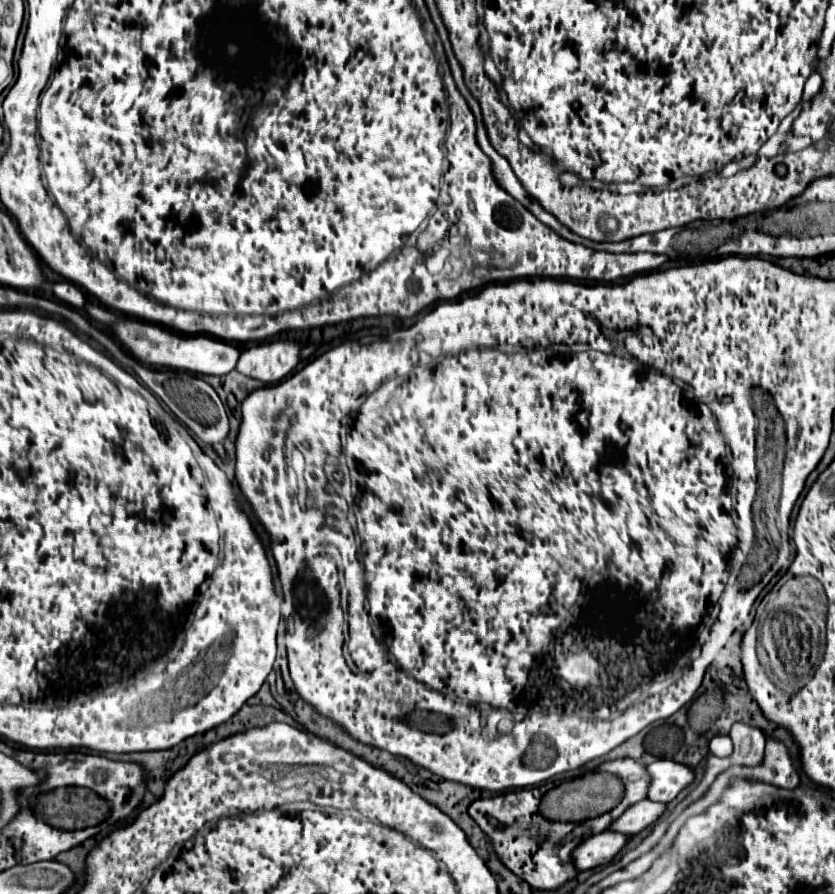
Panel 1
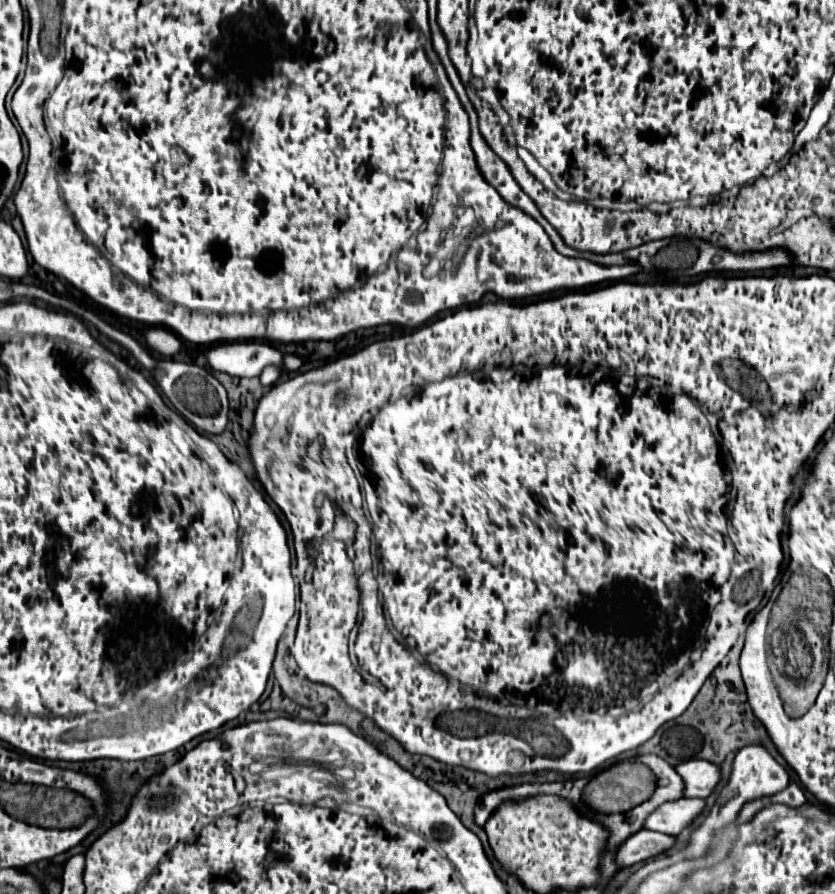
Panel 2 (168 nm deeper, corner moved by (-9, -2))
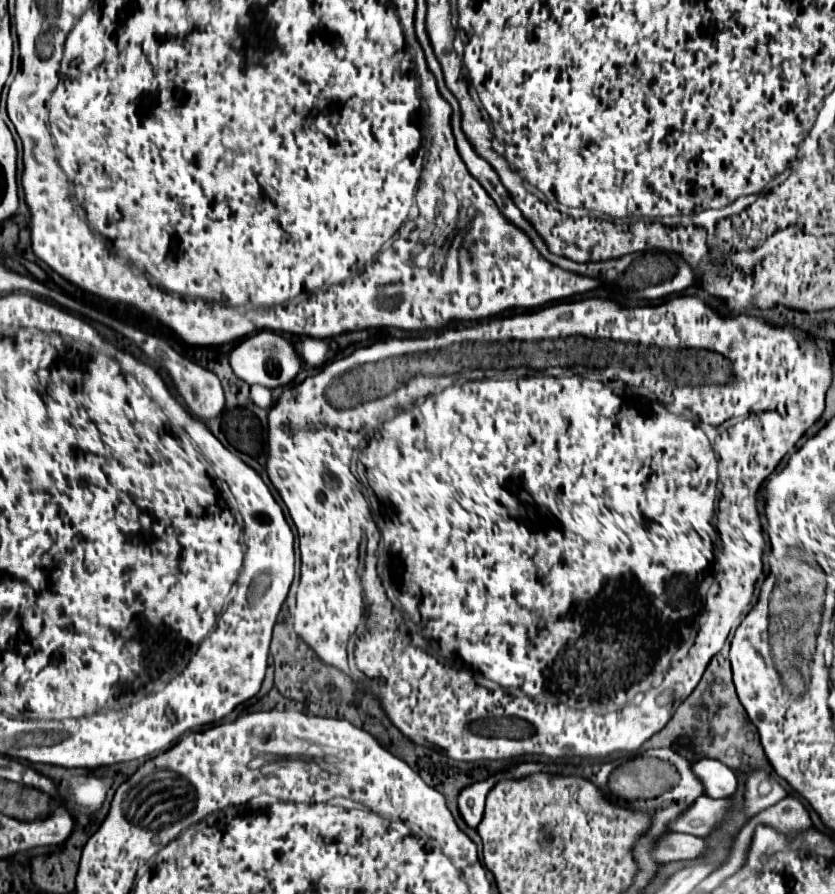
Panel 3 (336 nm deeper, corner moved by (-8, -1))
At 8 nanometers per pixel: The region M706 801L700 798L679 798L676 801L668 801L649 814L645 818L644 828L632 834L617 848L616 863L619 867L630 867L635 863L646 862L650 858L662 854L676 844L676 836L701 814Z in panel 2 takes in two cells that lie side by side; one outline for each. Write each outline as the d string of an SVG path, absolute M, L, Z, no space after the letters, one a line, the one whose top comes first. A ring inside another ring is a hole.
M679 798L665 802L645 818L644 828L677 836L701 814L705 803L700 798Z
M642 828L617 848L616 863L622 868L642 861L646 862L670 849L674 844L676 844L676 836Z

